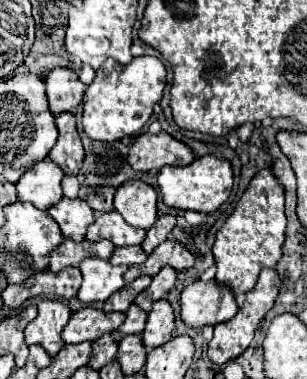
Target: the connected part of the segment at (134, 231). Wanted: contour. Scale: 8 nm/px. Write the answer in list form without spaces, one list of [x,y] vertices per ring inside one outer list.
[[[110,210],[106,214],[100,214],[86,232],[88,242],[98,242],[98,240],[112,240],[116,246],[130,246],[130,244],[142,244],[146,230],[142,228],[132,228],[130,224],[124,222],[124,218],[116,212]]]

